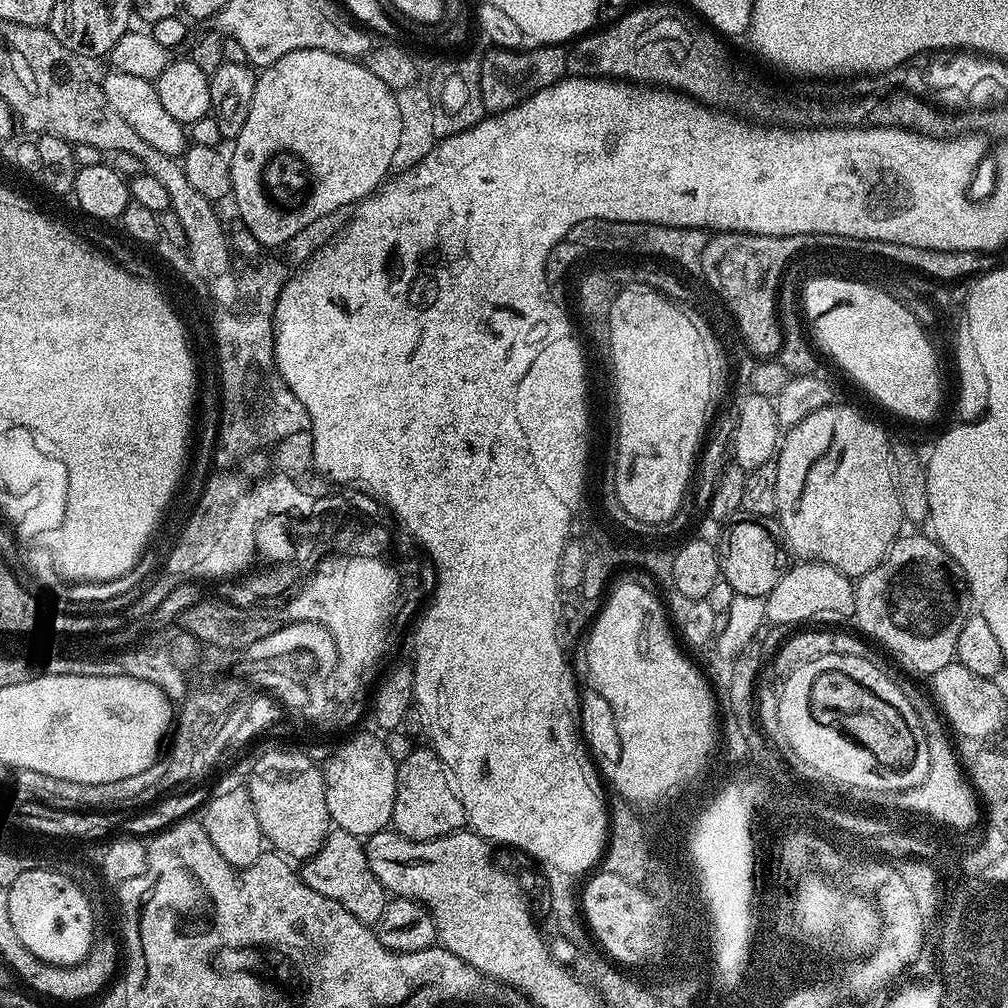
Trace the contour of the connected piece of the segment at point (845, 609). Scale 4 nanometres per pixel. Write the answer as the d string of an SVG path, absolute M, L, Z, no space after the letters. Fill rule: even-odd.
M796 562L778 578L778 586L770 590L764 604L768 624L800 626L803 620L812 620L815 616L852 618L856 615L856 585L849 577L825 564Z

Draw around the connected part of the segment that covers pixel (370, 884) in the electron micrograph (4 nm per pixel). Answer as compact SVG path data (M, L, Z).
M336 828L329 831L324 845L303 861L298 868L300 877L310 886L310 890L318 890L326 898L341 904L354 918L372 926L380 919L382 910L388 904L390 896L384 891L382 882L374 878L374 870L370 870L370 862L366 862L366 854L361 837L350 834L346 830Z

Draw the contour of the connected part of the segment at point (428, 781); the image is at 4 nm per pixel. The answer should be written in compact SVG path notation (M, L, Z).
M430 746L415 747L406 758L397 763L391 823L393 831L414 841L428 841L430 838L448 836L459 831L465 822L464 807L440 756Z

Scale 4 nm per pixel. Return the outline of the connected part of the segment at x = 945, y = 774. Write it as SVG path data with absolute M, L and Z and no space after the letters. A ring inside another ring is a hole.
M903 679L899 681L899 685L902 694L906 694L906 698L910 698L910 706L914 706L914 710L920 715L922 730L926 734L926 742L928 743L930 770L918 786L891 793L891 800L901 804L904 809L909 807L920 808L932 816L940 817L940 820L951 821L951 824L967 825L972 828L979 816L981 819L982 808L978 803L976 789L972 787L969 777L962 767L962 760L960 764L955 750L952 749L951 738L953 739L953 737L946 727L941 713L925 689L923 692L918 685L911 684L910 681Z

